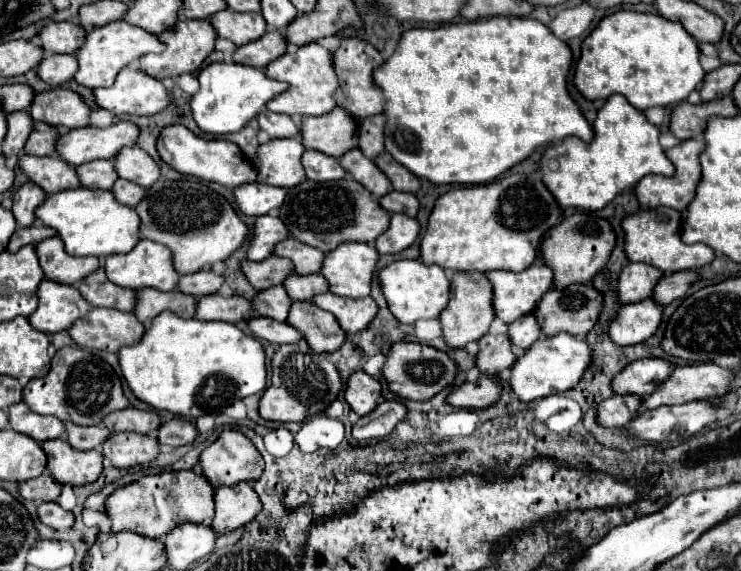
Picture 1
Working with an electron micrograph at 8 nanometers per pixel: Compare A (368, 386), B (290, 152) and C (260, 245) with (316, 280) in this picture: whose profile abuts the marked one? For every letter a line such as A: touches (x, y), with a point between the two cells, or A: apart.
A: apart
B: apart
C: apart

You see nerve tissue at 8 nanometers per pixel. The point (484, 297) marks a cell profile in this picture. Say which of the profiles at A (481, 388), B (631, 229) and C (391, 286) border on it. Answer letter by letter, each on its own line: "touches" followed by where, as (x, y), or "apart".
A: apart
B: apart
C: touches (447, 300)

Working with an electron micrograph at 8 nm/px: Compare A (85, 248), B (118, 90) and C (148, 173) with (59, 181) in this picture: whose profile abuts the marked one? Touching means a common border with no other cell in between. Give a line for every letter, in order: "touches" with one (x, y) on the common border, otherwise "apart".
A: touches (63, 190)
B: apart
C: apart

